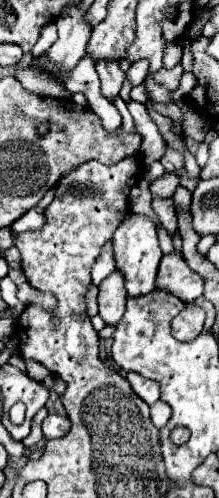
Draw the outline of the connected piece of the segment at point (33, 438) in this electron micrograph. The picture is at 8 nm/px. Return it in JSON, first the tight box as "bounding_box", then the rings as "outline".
{"bounding_box":[22,408,48,448],"outline":[[[42,408],[36,416],[34,416],[34,422],[32,422],[32,432],[28,434],[28,438],[24,438],[22,440],[22,444],[26,446],[26,448],[32,448],[32,446],[36,446],[40,440],[42,440],[42,420],[48,416],[48,410],[46,408]]]}

